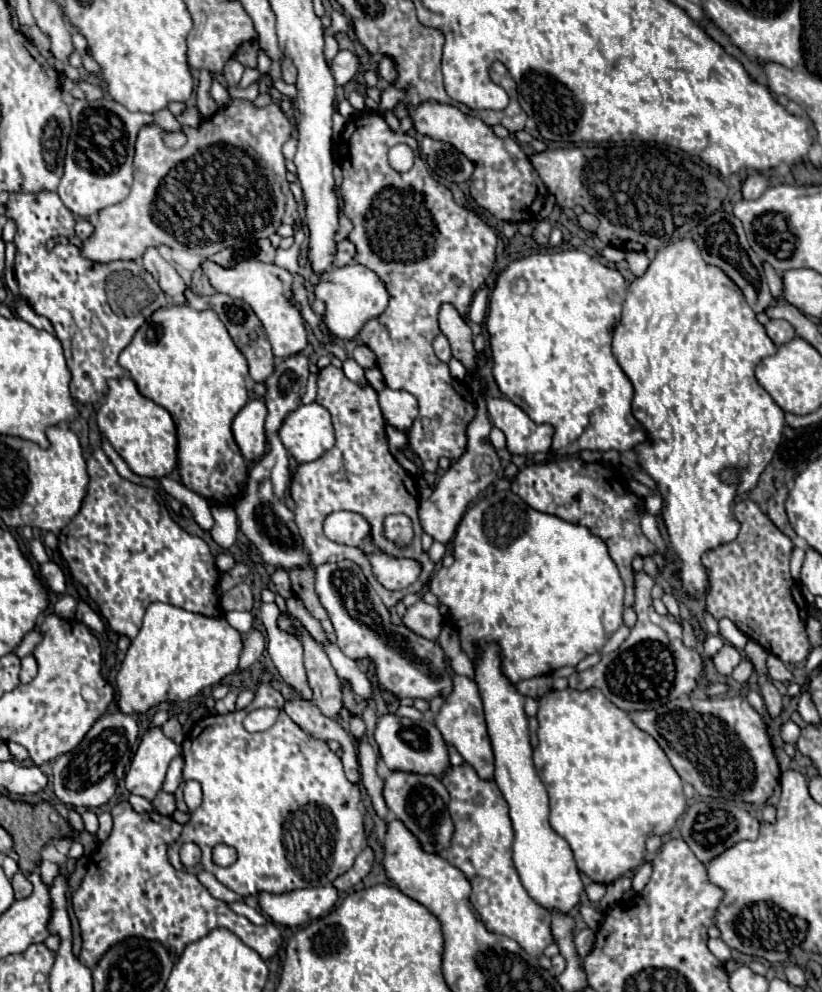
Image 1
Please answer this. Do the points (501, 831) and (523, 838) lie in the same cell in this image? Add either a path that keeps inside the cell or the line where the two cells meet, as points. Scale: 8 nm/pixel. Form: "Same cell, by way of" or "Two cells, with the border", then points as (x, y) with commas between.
Two cells, with the border (493, 779), (496, 781), (500, 792), (504, 795), (509, 806), (510, 820), (514, 829), (513, 863), (518, 871), (519, 879), (528, 893)

